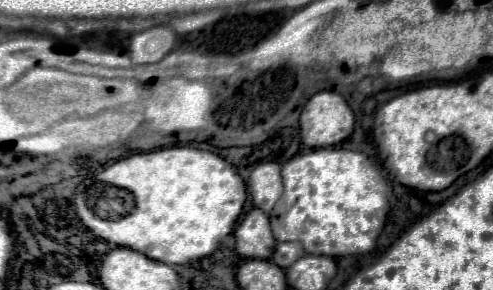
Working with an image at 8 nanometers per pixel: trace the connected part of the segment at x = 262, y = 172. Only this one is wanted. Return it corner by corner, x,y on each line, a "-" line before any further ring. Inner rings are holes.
268,161
260,163
252,173
250,173
250,193
252,201
258,209
270,213
274,203
282,195
282,177
280,177
280,163

